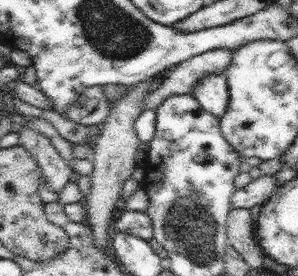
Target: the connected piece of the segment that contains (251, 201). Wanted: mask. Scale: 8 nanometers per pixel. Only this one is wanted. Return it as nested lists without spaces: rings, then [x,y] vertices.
[[[262,175],[251,181],[244,189],[236,189],[232,196],[232,208],[251,210],[253,206],[267,202],[277,187],[276,175]]]

